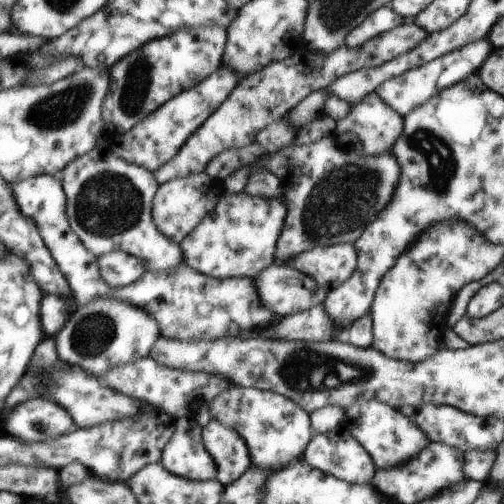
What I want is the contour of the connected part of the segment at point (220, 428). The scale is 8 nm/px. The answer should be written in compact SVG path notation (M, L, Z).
M210 419L202 430L202 444L216 466L216 479L228 487L253 466L246 441L233 429Z

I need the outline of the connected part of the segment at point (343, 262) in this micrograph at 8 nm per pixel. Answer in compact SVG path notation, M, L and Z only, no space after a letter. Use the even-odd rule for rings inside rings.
M354 243L316 246L292 256L286 265L310 276L329 293L354 274L358 266L358 254Z

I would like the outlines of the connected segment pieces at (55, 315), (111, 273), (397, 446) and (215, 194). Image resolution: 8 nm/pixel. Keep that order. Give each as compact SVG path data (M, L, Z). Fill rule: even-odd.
M45 294L39 304L38 318L42 333L54 338L57 332L66 324L67 318L76 310L70 304L70 300L56 296L56 294Z
M111 251L98 257L98 268L100 278L112 288L128 286L146 272L146 266L140 258L124 251Z
M368 400L347 408L344 426L348 427L354 438L366 449L377 470L402 466L408 458L420 454L420 450L424 450L431 442L413 420L408 420L408 417L398 412L397 408L382 404L378 400Z
M208 176L174 177L172 180L159 185L152 202L152 218L158 232L180 244L207 212L211 211L219 199L219 190L213 185Z

